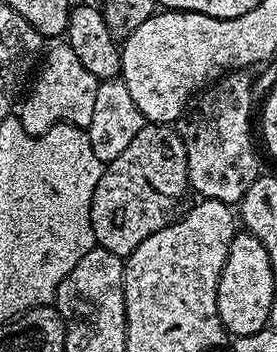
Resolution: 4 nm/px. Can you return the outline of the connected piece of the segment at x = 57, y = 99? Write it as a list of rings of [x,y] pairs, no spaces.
[[[68,44],[46,51],[32,84],[17,112],[17,119],[29,136],[41,136],[47,129],[60,123],[73,124],[84,129],[89,126],[92,111],[95,110],[99,81],[83,66]]]

